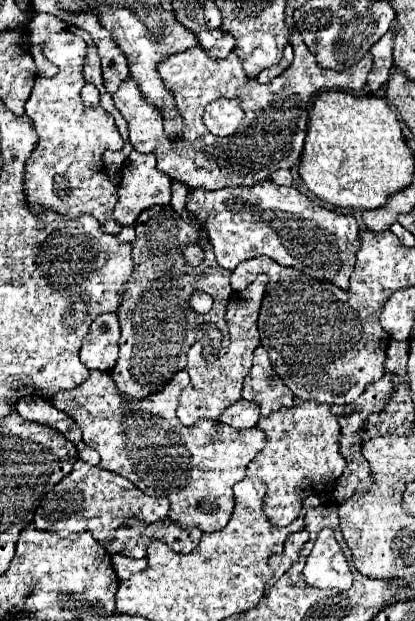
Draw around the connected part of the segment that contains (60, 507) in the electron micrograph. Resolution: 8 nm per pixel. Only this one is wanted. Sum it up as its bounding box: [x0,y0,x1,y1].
[34,459,168,549]

